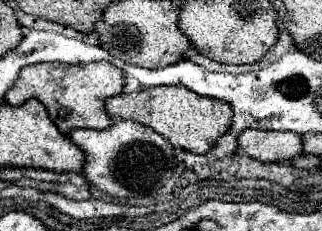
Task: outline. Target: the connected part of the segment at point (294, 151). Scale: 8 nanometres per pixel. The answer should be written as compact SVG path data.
M244 130L238 138L238 146L258 162L286 162L302 154L302 138L294 132Z

